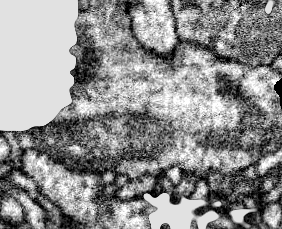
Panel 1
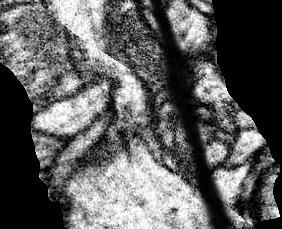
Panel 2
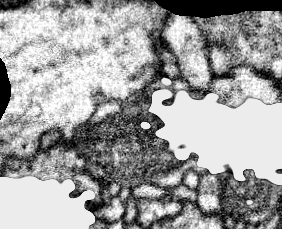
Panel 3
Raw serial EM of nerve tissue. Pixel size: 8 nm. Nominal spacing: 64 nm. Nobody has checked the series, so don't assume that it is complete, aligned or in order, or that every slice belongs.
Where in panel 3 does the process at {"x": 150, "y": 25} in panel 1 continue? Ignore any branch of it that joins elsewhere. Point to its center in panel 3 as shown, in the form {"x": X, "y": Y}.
{"x": 182, "y": 37}

